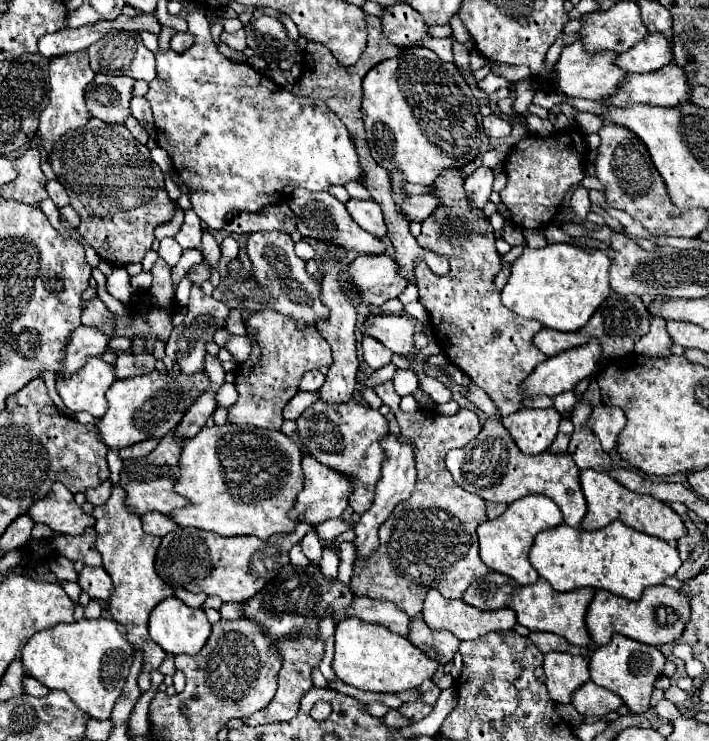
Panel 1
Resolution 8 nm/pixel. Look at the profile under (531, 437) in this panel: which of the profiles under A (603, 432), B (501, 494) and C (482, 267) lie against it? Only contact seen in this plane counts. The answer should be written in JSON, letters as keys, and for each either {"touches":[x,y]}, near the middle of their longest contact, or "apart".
{"A":"apart","B":{"touches":[517,445]},"C":{"touches":[513,413]}}

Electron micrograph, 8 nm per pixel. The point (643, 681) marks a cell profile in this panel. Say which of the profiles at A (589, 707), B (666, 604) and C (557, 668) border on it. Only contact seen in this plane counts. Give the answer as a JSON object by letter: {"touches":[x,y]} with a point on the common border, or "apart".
{"A":{"touches":[608,690]},"B":{"touches":[628,637]},"C":{"touches":[588,669]}}

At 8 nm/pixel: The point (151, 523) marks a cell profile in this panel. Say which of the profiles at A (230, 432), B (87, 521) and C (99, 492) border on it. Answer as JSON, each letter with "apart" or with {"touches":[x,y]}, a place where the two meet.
{"A":{"touches":[173,520]},"B":"apart","C":"apart"}

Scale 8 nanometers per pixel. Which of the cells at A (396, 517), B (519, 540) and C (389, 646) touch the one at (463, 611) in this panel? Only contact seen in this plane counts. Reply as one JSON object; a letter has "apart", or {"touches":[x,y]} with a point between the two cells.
{"A":{"touches":[439,593]},"B":"apart","C":"apart"}

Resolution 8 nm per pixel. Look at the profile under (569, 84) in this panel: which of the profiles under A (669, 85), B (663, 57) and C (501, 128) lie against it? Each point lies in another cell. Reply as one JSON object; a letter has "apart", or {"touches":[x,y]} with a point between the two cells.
{"A":{"touches":[618,89]},"B":{"touches":[619,66]},"C":"apart"}

